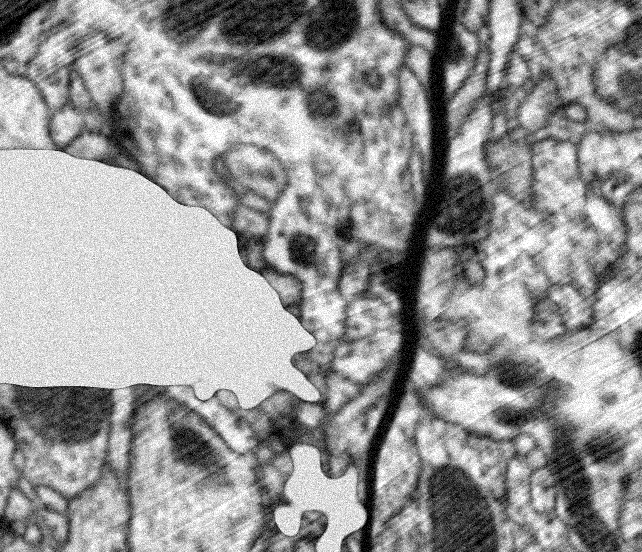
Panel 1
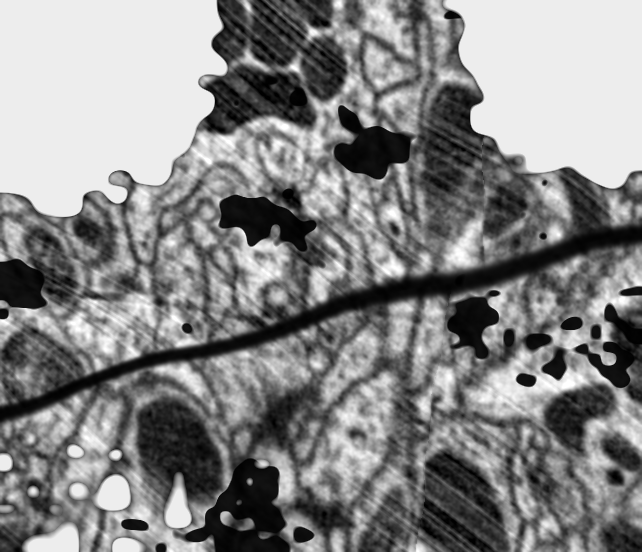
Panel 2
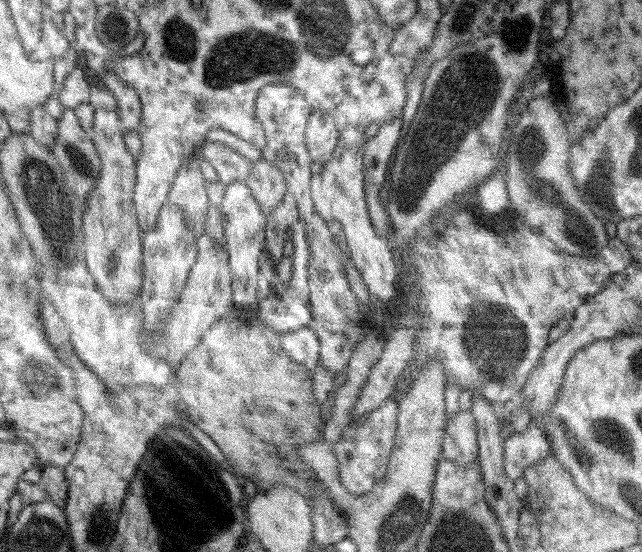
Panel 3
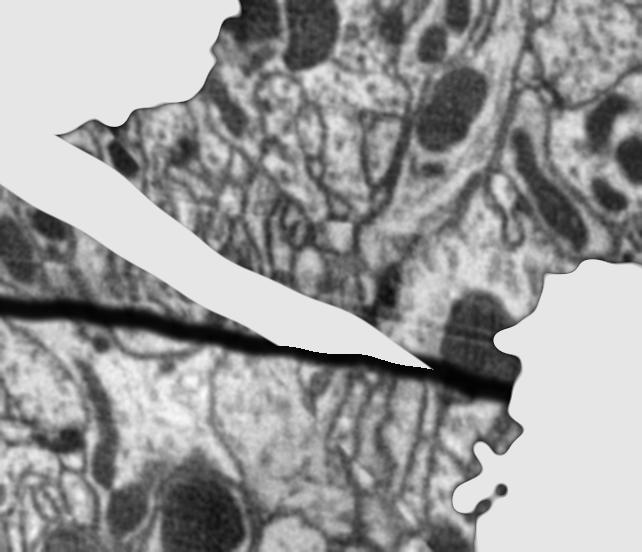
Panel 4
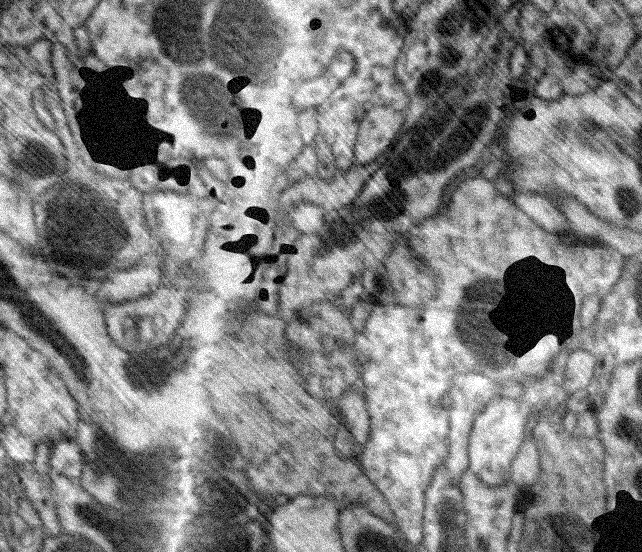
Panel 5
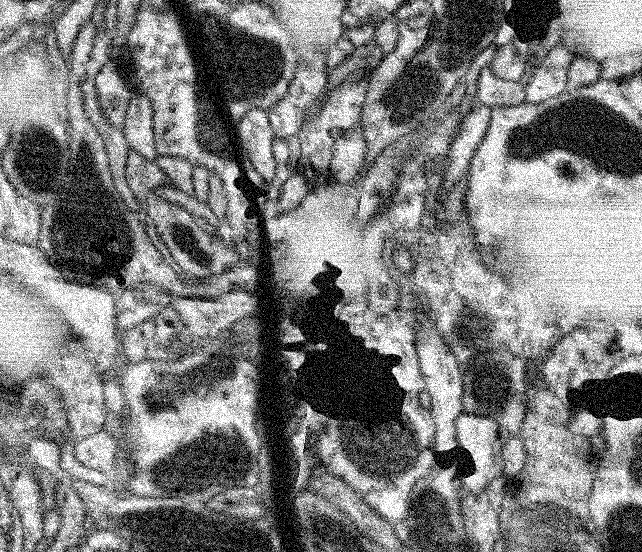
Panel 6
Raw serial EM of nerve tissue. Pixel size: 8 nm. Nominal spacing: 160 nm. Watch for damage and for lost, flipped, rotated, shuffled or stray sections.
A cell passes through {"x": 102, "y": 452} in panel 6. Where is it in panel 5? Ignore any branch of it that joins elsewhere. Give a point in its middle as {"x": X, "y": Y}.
{"x": 66, "y": 457}

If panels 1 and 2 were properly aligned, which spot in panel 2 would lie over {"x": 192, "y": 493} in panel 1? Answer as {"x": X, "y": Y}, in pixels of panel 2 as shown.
{"x": 166, "y": 466}

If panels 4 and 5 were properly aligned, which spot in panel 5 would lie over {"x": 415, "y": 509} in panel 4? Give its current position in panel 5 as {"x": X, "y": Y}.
{"x": 437, "y": 507}

